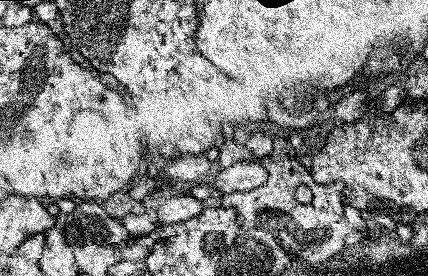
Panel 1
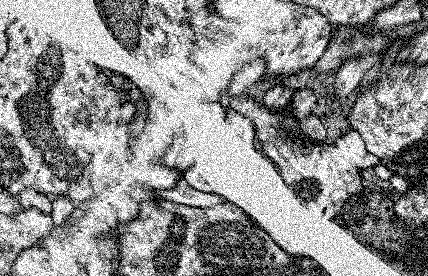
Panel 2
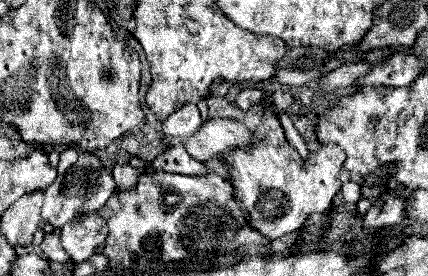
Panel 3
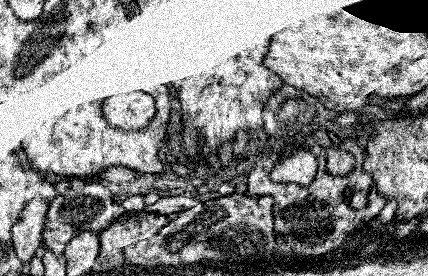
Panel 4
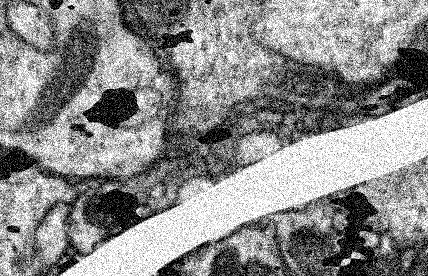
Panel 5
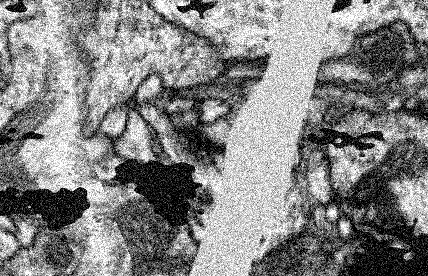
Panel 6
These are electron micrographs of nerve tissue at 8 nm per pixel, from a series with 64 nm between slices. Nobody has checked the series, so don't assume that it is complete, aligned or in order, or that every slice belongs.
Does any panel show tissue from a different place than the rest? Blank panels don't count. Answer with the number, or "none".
none

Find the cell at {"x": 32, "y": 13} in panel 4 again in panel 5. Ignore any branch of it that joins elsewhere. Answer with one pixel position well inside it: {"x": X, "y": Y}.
{"x": 29, "y": 23}

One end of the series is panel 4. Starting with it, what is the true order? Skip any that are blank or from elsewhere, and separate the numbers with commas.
4, 5, 1, 3, 2, 6

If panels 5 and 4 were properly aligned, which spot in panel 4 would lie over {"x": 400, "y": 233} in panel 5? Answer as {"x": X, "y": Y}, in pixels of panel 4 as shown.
{"x": 404, "y": 203}

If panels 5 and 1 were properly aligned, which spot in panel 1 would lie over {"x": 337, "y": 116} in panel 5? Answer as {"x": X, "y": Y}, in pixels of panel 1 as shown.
{"x": 321, "y": 130}

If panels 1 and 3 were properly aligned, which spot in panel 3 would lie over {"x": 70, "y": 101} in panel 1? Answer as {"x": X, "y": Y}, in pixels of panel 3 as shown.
{"x": 94, "y": 51}

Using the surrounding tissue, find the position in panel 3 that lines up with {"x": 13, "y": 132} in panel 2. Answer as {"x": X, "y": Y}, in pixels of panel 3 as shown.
{"x": 33, "y": 80}

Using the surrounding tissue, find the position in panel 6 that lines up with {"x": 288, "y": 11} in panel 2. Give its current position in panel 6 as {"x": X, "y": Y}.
{"x": 179, "y": 37}

